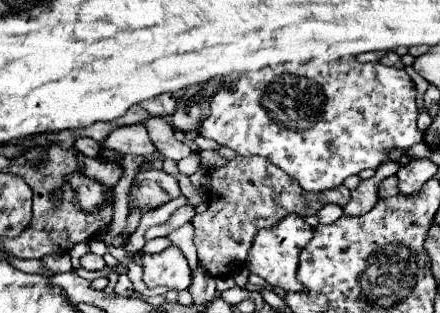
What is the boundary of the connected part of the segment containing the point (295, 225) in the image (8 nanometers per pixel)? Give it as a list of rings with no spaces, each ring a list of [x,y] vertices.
[[[296,214],[284,216],[276,226],[272,228],[260,228],[252,248],[246,258],[246,266],[252,274],[262,276],[270,286],[280,286],[286,292],[300,292],[304,286],[296,280],[296,268],[298,268],[298,252],[310,242],[312,228]]]

